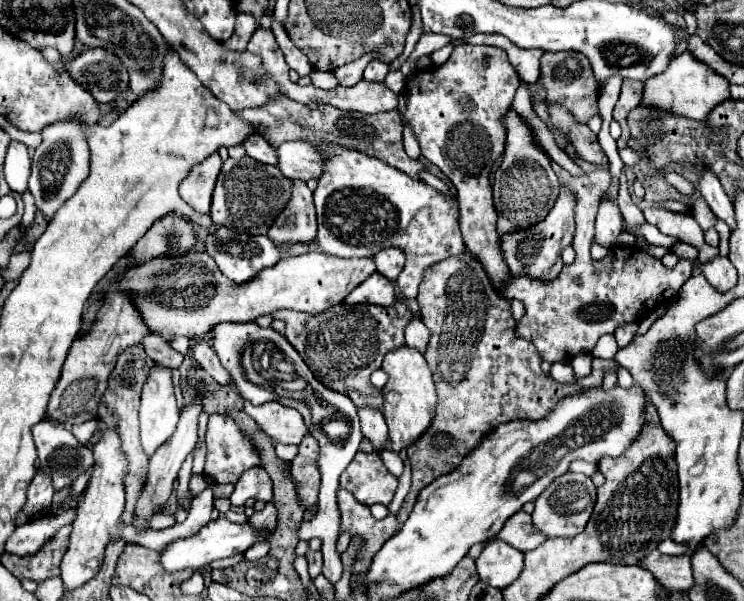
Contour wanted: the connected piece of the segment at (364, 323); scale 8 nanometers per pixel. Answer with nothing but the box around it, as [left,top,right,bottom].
[272,302,412,408]

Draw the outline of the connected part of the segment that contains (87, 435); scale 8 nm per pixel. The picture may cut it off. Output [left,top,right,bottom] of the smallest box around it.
[70,420,98,444]

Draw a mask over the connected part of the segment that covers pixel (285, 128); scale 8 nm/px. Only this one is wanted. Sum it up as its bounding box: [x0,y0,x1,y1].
[238,96,424,178]

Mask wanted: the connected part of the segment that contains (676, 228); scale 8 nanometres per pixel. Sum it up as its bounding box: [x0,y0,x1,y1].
[644,206,718,262]

